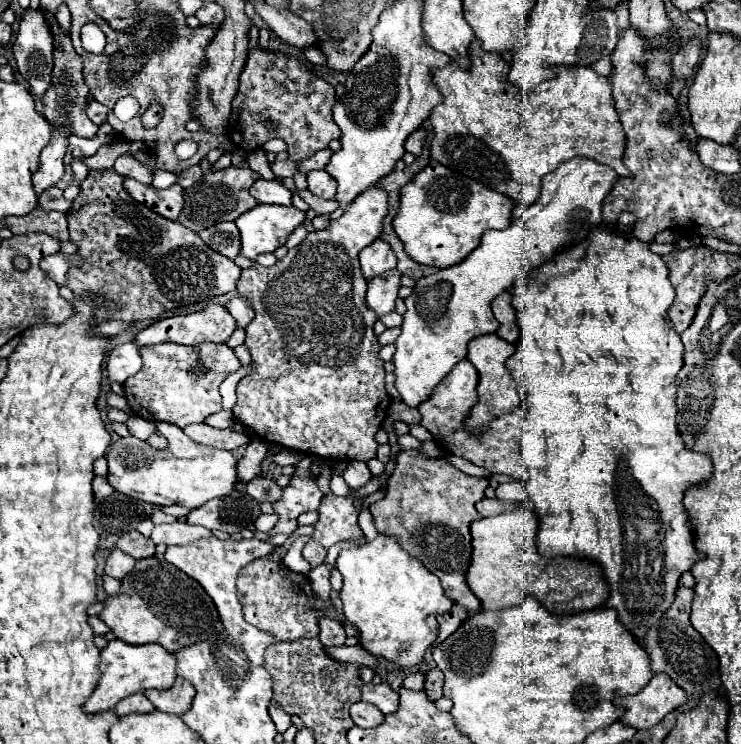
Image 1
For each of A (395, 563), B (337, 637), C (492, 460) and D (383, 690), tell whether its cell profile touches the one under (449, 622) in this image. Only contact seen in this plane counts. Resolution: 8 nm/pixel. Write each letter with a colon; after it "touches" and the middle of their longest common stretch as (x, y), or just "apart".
A: touches (438, 623)
B: apart
C: apart
D: apart

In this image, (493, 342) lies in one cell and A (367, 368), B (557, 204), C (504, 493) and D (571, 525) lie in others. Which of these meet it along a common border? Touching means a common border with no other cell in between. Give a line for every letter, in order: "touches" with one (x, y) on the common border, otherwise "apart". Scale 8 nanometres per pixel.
A: apart
B: touches (475, 338)
C: apart
D: touches (510, 369)

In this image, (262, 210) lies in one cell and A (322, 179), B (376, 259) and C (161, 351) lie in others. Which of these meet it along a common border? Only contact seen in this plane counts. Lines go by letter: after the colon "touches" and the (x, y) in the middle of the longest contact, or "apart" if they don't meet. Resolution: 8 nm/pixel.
A: apart
B: apart
C: apart

